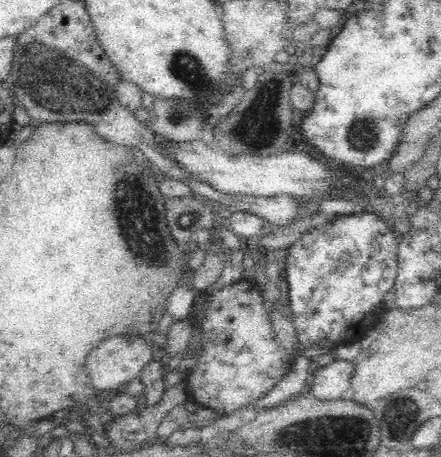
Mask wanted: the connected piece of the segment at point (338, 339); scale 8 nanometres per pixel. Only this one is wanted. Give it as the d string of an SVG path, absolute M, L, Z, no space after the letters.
M352 213L337 217L325 218L317 228L307 231L300 240L288 247L284 264L286 272L285 287L288 288L288 302L296 340L294 343L297 355L306 356L306 352L324 352L324 348L335 350L337 345L361 341L366 332L375 326L383 314L384 294L394 287L398 274L397 244L398 233L390 218L375 213Z

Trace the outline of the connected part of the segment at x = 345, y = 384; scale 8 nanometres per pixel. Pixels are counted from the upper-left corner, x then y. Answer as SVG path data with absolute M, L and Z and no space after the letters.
M342 359L324 360L320 370L315 373L309 395L320 401L342 399L342 394L349 390L352 367L352 362Z

